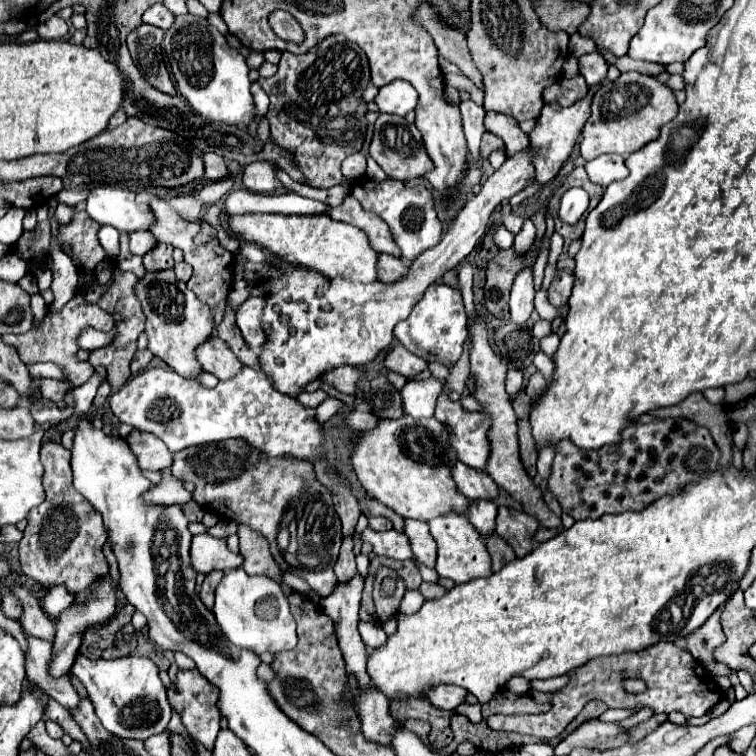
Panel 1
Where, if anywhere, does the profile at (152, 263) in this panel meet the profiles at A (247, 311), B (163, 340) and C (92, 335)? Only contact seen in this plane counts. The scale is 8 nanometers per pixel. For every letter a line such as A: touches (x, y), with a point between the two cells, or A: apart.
A: apart
B: touches (159, 270)
C: apart

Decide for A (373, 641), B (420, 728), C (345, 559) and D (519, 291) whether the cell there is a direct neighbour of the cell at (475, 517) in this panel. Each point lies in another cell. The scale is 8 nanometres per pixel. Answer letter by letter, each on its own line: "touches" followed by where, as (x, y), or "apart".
A: apart
B: apart
C: apart
D: apart

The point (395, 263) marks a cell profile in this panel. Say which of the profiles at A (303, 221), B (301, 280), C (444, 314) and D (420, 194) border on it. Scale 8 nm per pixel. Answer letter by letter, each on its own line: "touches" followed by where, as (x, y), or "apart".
A: touches (375, 267)
B: touches (395, 279)
C: apart
D: touches (402, 259)

